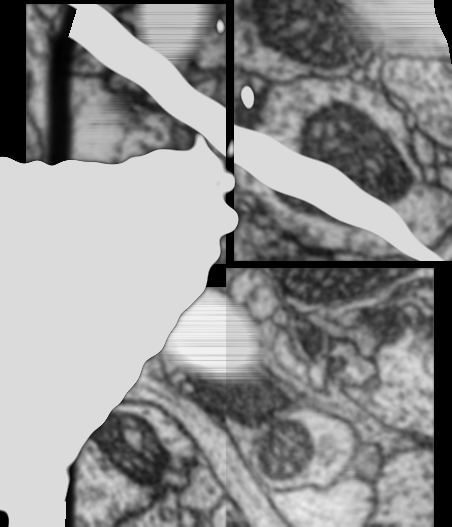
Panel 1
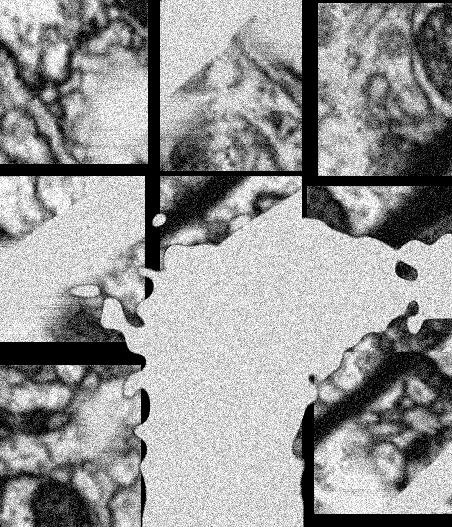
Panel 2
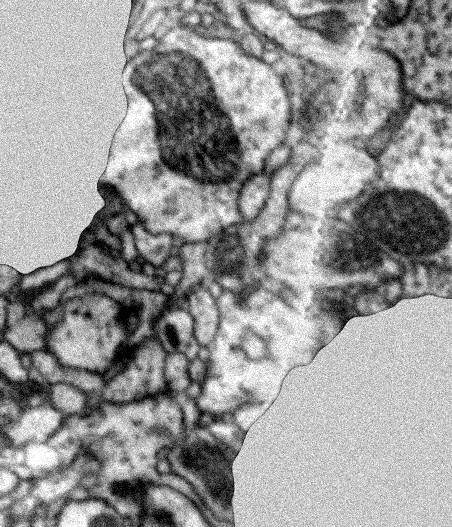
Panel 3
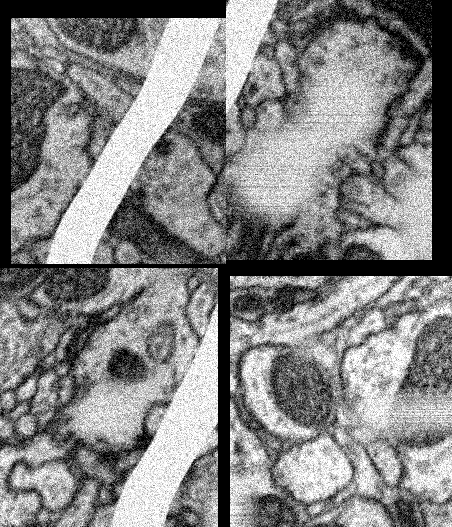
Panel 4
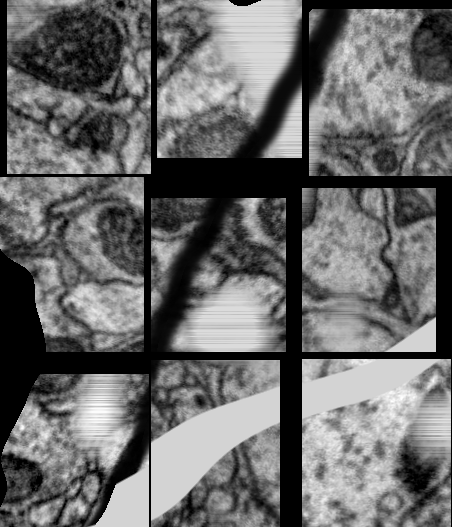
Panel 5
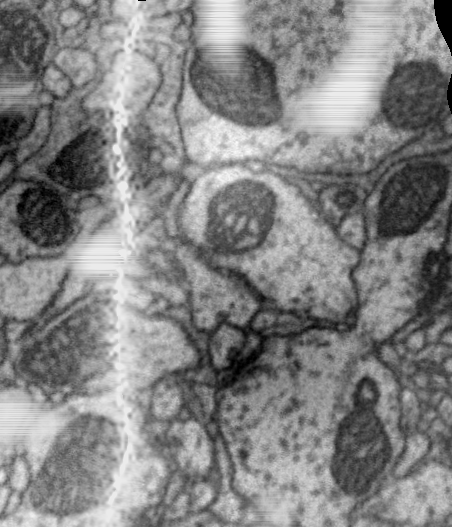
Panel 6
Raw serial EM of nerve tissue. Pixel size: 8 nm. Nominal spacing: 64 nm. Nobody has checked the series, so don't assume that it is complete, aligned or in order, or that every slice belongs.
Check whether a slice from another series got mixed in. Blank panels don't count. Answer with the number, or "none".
none

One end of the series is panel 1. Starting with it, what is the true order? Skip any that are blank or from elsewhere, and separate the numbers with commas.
1, 6, 5, 2, 4, 3

